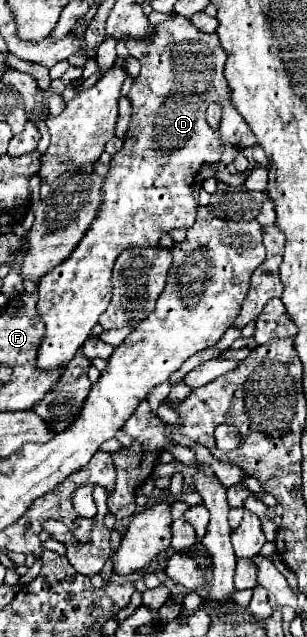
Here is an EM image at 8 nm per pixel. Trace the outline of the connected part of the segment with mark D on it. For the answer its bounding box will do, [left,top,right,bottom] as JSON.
[36,16,256,372]

